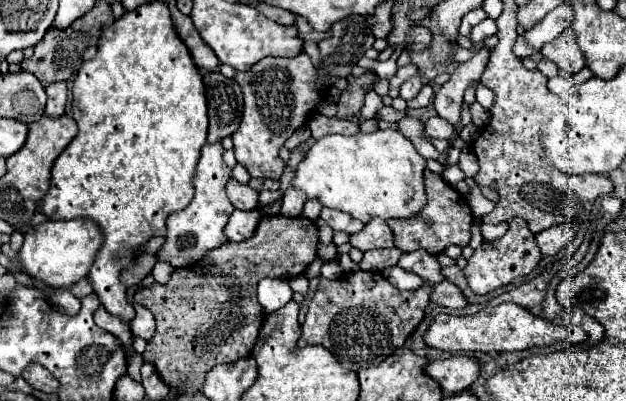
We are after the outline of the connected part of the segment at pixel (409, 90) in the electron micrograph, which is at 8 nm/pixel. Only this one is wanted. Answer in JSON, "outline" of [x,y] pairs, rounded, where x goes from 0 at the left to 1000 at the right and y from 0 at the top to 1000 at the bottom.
{"outline":[[[661,187],[661,192],[655,192],[655,197],[649,197],[649,202],[642,207],[642,217],[639,217],[639,242],[642,242],[645,252],[655,252],[655,247],[661,247],[661,242],[668,237],[671,222],[674,222],[674,202],[671,202],[668,187]]]}

